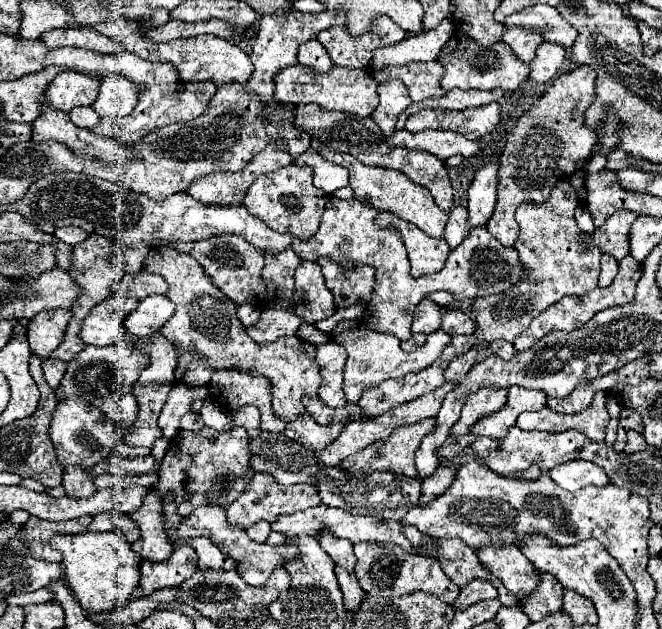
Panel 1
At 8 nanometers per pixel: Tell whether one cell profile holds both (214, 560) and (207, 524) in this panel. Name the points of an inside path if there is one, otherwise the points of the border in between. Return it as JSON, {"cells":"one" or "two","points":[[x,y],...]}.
{"cells":"two","points":[[172,536],[173,538],[182,539],[199,536],[207,537],[224,555],[231,557],[235,561],[235,570]]}

